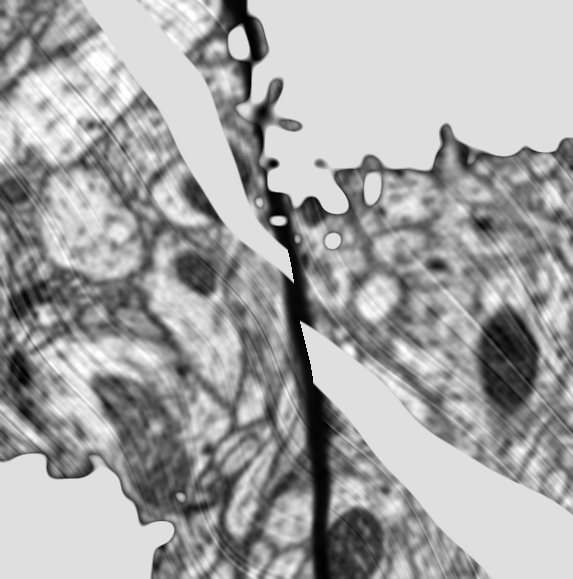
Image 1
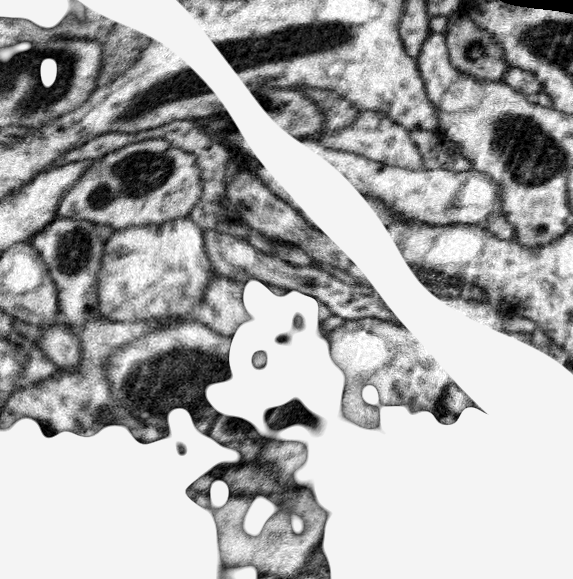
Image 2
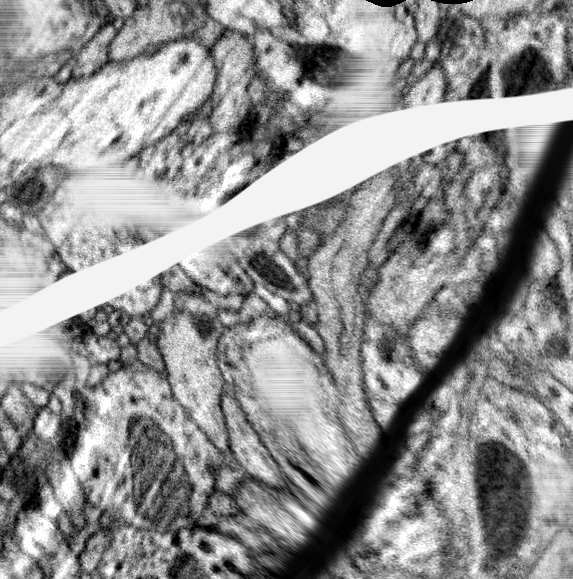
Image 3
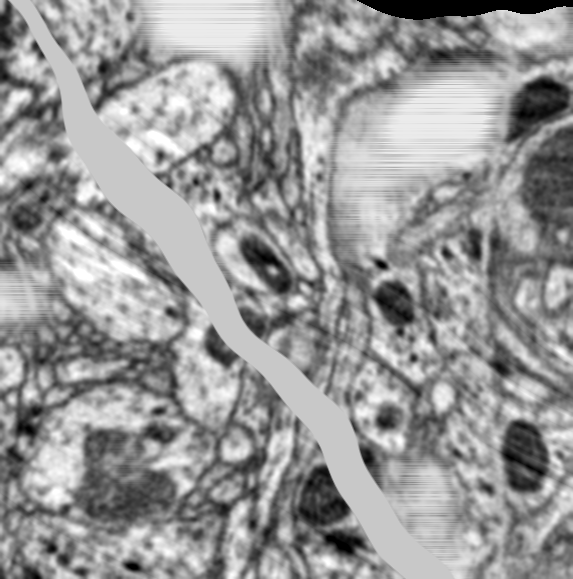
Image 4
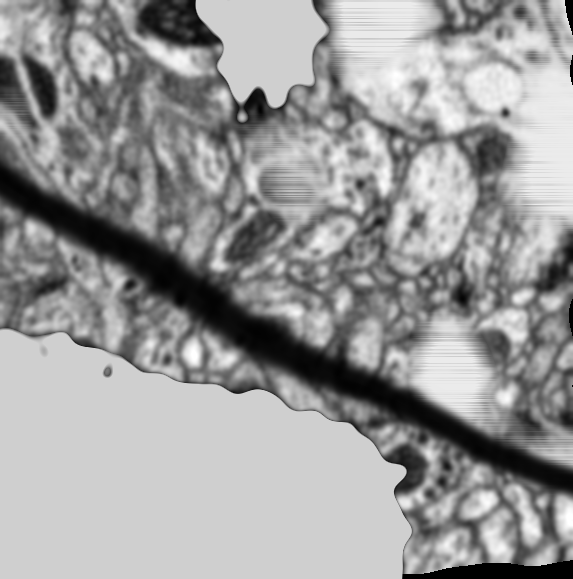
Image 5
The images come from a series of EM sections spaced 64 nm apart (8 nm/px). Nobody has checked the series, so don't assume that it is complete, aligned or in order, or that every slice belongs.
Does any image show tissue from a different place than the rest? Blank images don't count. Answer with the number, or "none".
2

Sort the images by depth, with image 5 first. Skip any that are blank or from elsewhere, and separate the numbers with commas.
5, 3, 1, 4

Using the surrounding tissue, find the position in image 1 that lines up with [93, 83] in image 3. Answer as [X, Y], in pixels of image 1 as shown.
[20, 83]

